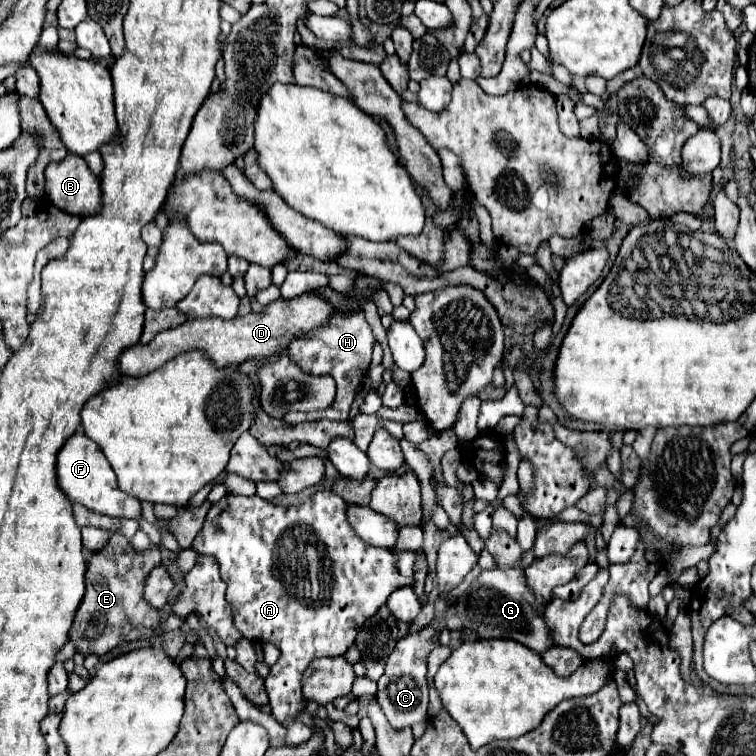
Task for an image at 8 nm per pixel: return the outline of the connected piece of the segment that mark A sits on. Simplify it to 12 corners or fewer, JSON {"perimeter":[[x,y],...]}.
{"perimeter":[[216,501],[192,545],[218,561],[286,747],[312,737],[300,675],[414,587],[346,503]]}

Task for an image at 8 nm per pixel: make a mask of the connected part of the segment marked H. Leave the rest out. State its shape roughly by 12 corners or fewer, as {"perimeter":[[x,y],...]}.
{"perimeter":[[362,311],[336,315],[290,343],[310,375],[338,385],[326,411],[286,423],[348,421],[376,339]]}

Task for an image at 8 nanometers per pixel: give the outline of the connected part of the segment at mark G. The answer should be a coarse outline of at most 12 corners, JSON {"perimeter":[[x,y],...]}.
{"perimeter":[[520,569],[482,571],[456,601],[464,629],[554,647]]}

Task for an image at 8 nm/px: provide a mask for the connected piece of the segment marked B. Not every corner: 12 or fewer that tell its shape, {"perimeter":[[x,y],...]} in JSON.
{"perimeter":[[70,153],[44,171],[44,193],[78,217],[98,211],[100,183]]}

